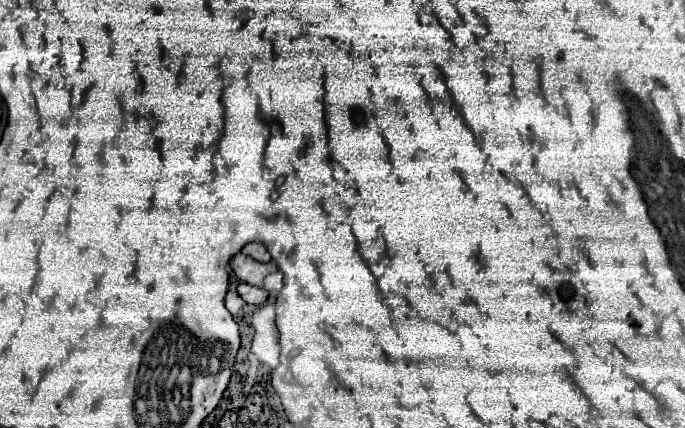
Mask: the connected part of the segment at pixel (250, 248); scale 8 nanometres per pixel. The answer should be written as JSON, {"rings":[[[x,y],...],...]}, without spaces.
{"rings":[[[249,243],[249,245],[245,245],[241,251],[243,251],[245,255],[249,255],[249,257],[257,259],[257,261],[263,261],[263,263],[269,263],[269,261],[271,261],[269,251],[267,251],[261,243]]]}

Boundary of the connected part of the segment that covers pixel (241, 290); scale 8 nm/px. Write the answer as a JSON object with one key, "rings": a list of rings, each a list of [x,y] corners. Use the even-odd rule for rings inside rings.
{"rings":[[[239,283],[237,293],[243,297],[245,303],[249,305],[263,305],[267,301],[267,291],[263,287],[251,287],[247,283]]]}

